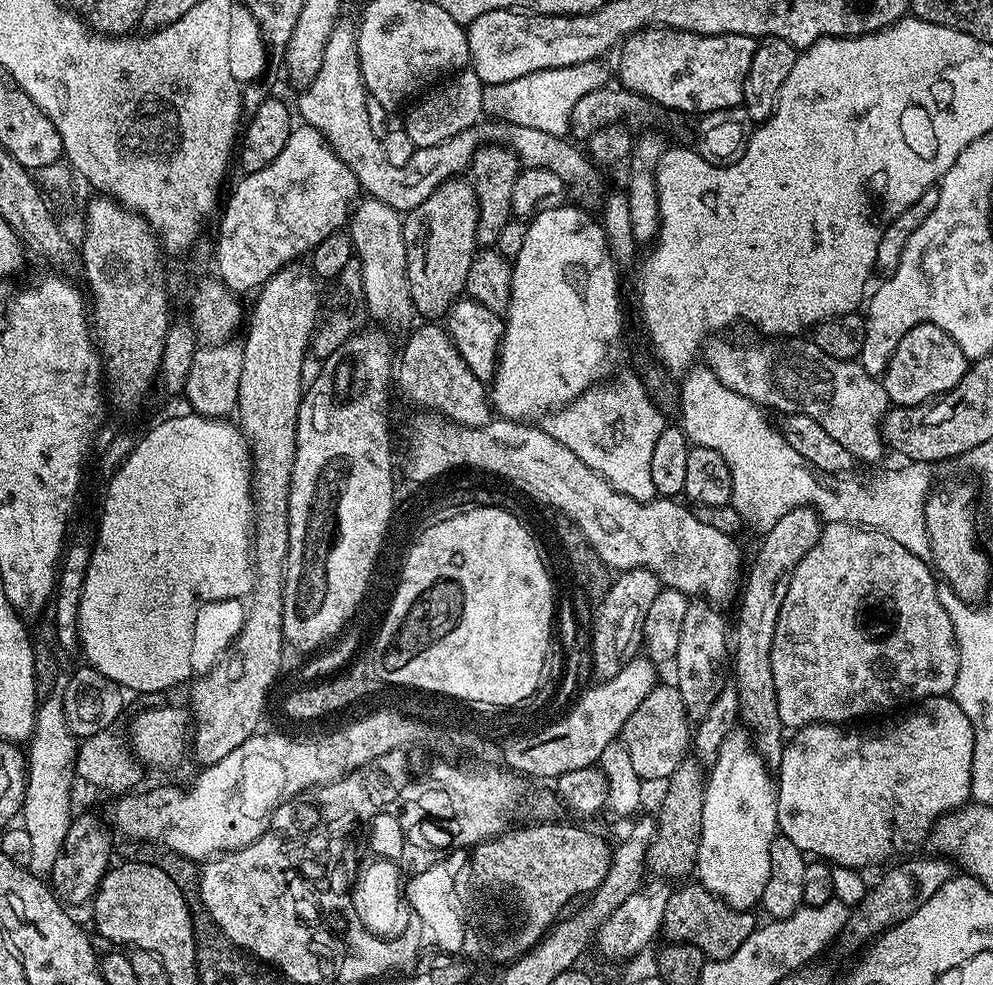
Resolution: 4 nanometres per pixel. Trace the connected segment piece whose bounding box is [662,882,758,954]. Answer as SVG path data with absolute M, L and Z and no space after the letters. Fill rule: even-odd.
M684 882L680 889L669 891L664 915L663 935L672 942L683 942L698 946L706 954L712 954L715 948L720 948L724 940L720 937L720 928L728 928L736 924L737 937L740 940L749 938L758 927L758 921L752 917L748 910L737 911L724 904L712 892L707 892L698 882ZM692 883L692 884L688 884Z

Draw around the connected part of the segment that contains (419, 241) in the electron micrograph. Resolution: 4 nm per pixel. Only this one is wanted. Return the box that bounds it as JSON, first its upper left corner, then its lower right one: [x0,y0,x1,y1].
[403,179,478,317]

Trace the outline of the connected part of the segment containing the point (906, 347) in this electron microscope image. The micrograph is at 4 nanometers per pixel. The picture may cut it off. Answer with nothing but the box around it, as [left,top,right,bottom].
[882,324,970,408]

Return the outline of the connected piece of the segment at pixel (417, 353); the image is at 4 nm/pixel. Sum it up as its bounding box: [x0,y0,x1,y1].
[394,322,494,428]

